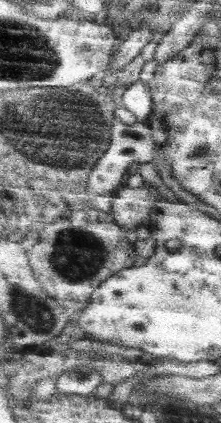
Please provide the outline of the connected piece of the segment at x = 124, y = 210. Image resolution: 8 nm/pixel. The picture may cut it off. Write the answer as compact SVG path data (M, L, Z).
M147 182L135 189L123 186L113 196L110 212L126 233L135 232L136 228L151 224L150 214L158 197L161 196Z

